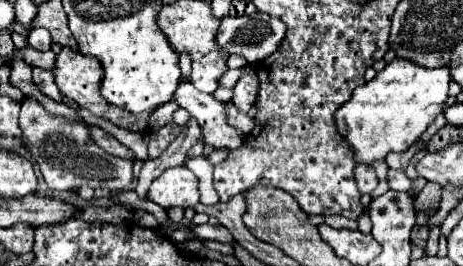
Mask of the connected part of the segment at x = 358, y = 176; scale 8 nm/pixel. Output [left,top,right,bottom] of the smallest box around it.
[355,167,377,193]

